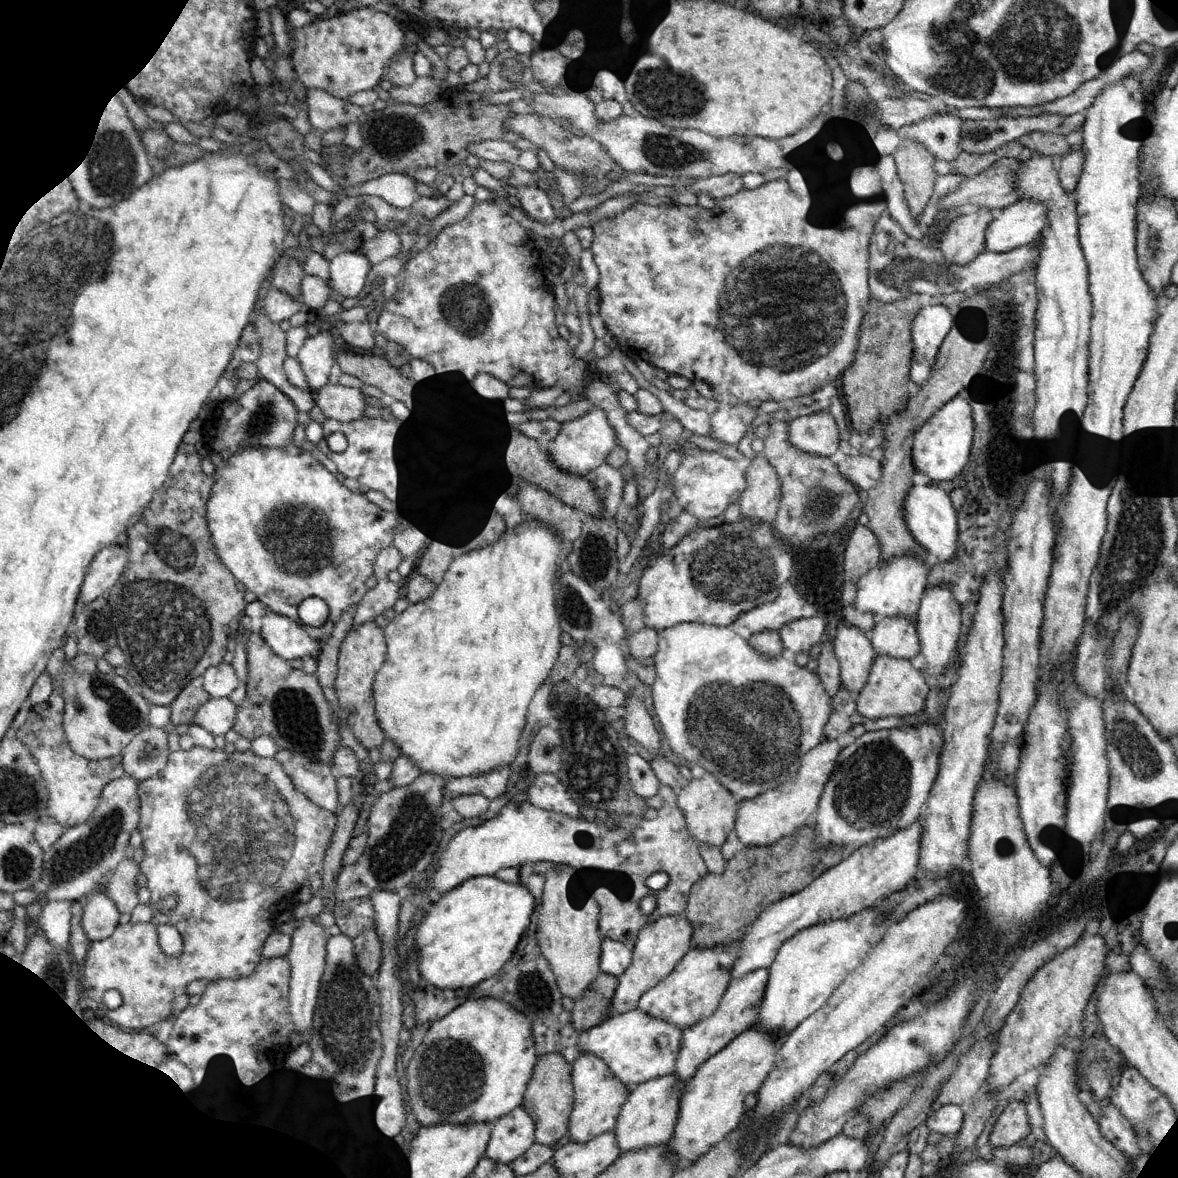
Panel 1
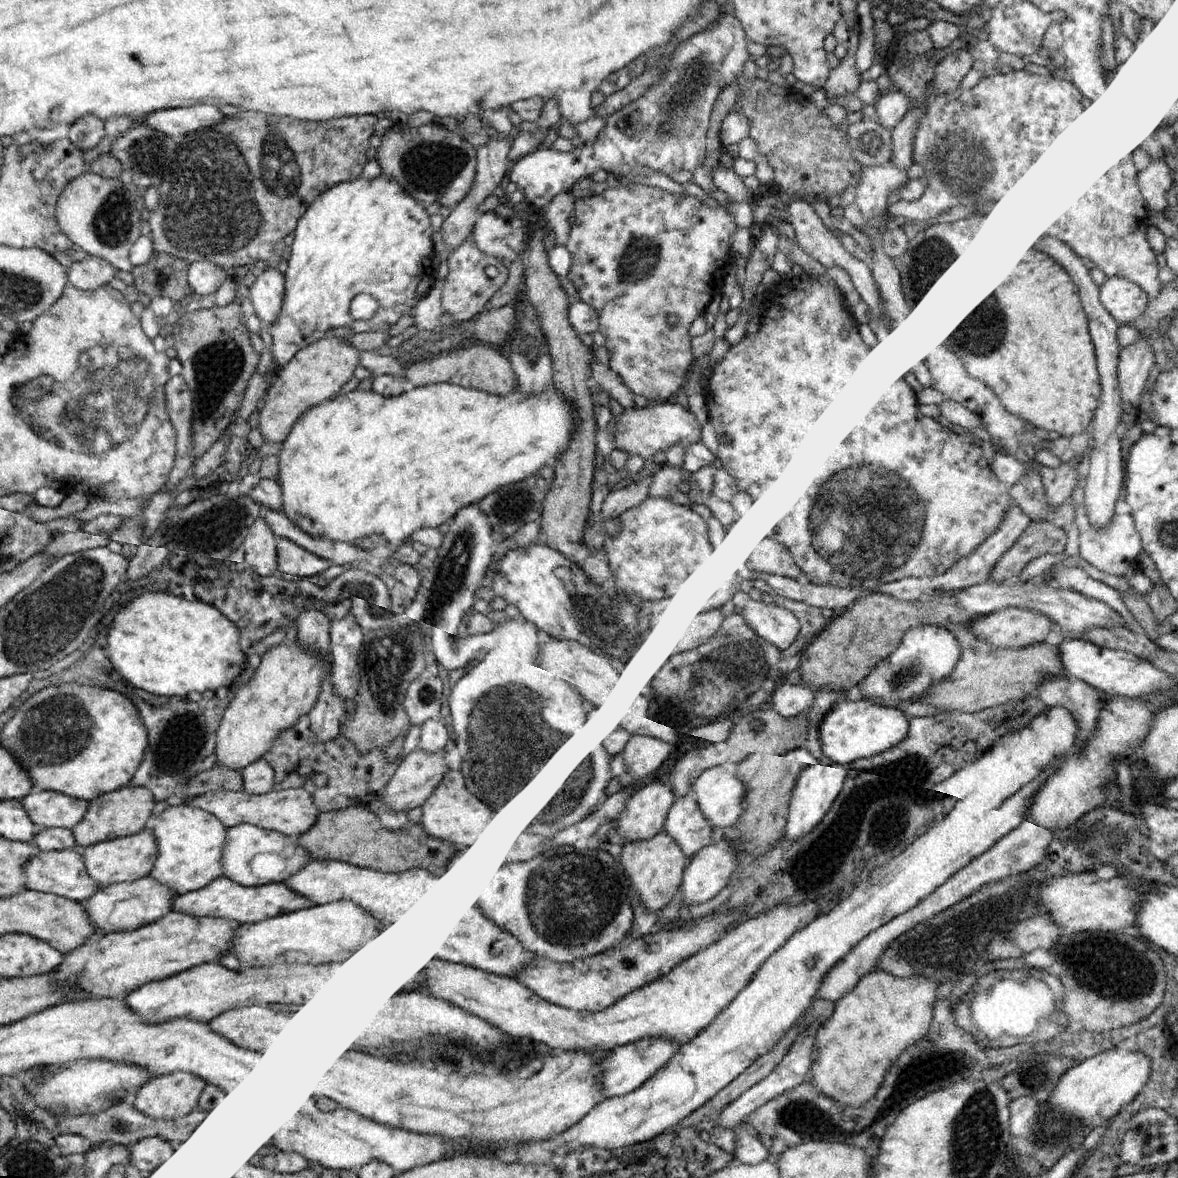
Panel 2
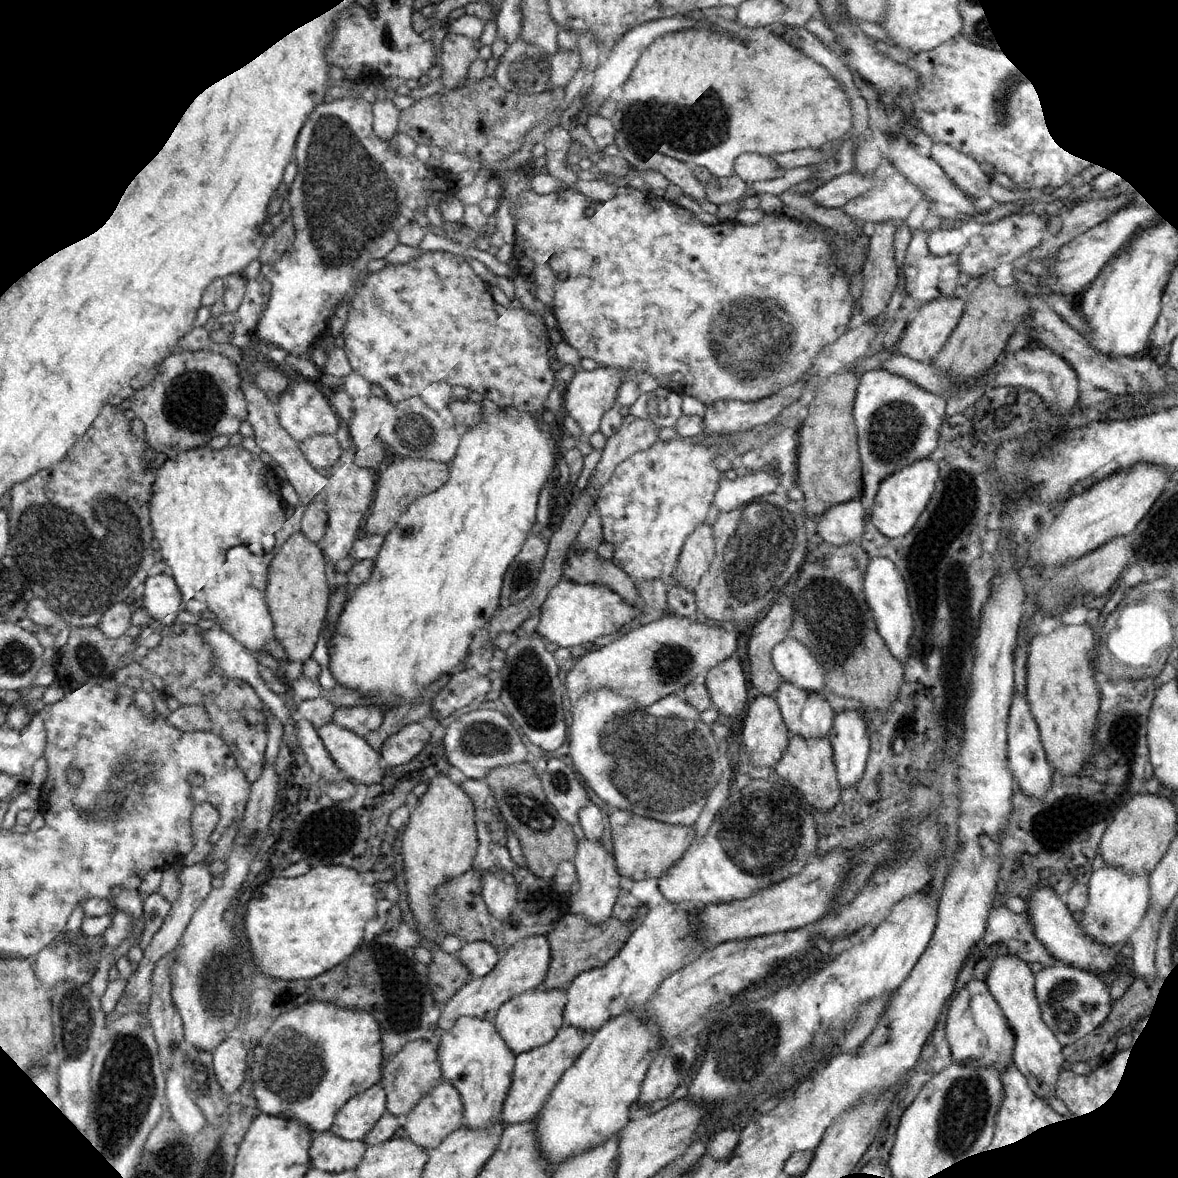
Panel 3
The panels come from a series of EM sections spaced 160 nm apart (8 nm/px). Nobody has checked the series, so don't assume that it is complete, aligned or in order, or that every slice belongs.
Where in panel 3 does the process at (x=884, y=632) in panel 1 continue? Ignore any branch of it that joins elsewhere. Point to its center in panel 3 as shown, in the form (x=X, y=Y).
(x=806, y=713)

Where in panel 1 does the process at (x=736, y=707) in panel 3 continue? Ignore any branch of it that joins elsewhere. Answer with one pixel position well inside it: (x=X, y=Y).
(x=802, y=634)

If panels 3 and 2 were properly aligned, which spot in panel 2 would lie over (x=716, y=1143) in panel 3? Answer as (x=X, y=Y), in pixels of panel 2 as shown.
(x=327, y=1105)

